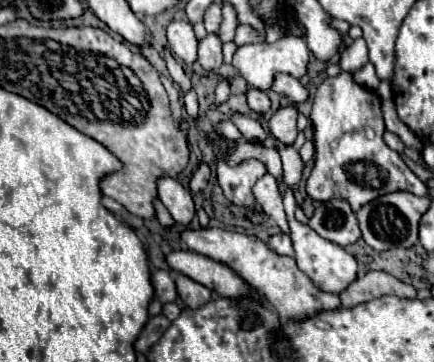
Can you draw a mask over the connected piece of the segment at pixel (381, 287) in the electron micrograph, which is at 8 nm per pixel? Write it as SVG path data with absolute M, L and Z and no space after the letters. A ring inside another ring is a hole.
M369 271L365 277L353 281L353 285L349 285L339 297L341 297L341 305L351 309L359 303L377 299L377 297L383 297L383 295L397 295L397 297L415 299L417 291L415 291L415 287L395 279L389 273Z

